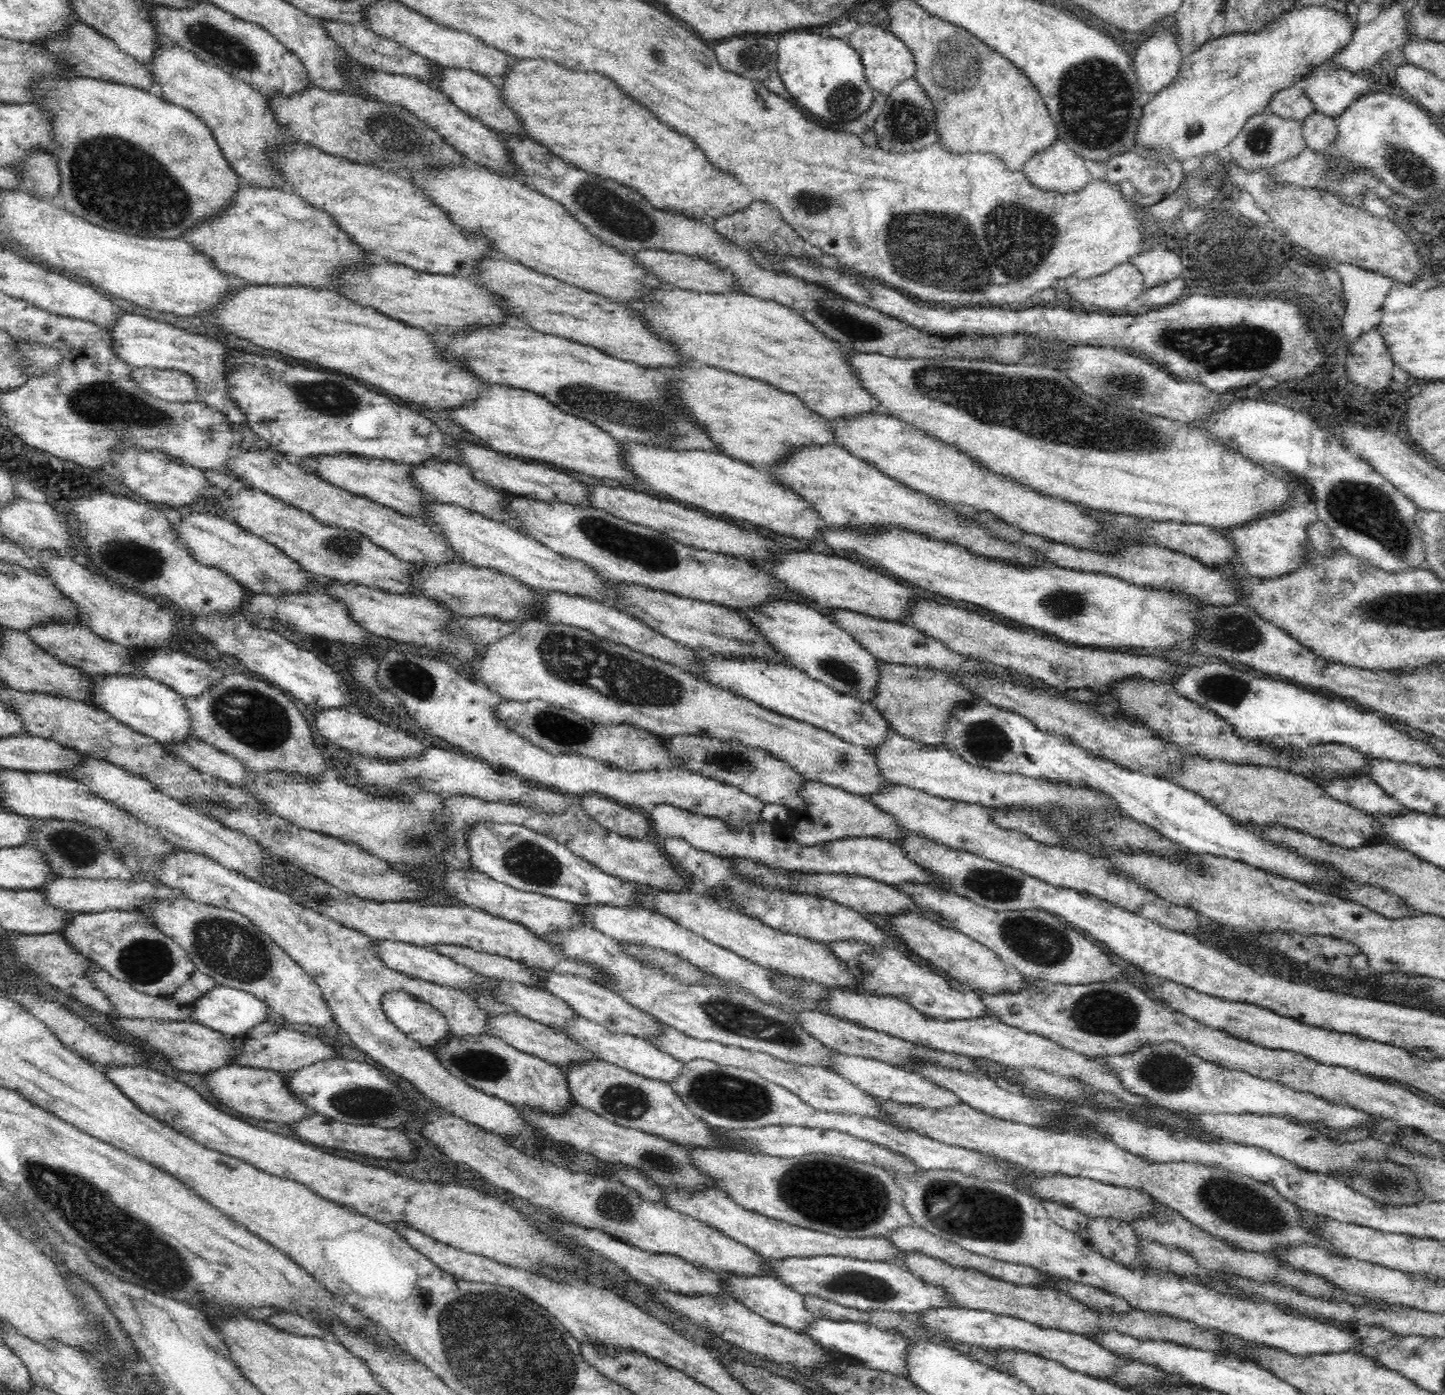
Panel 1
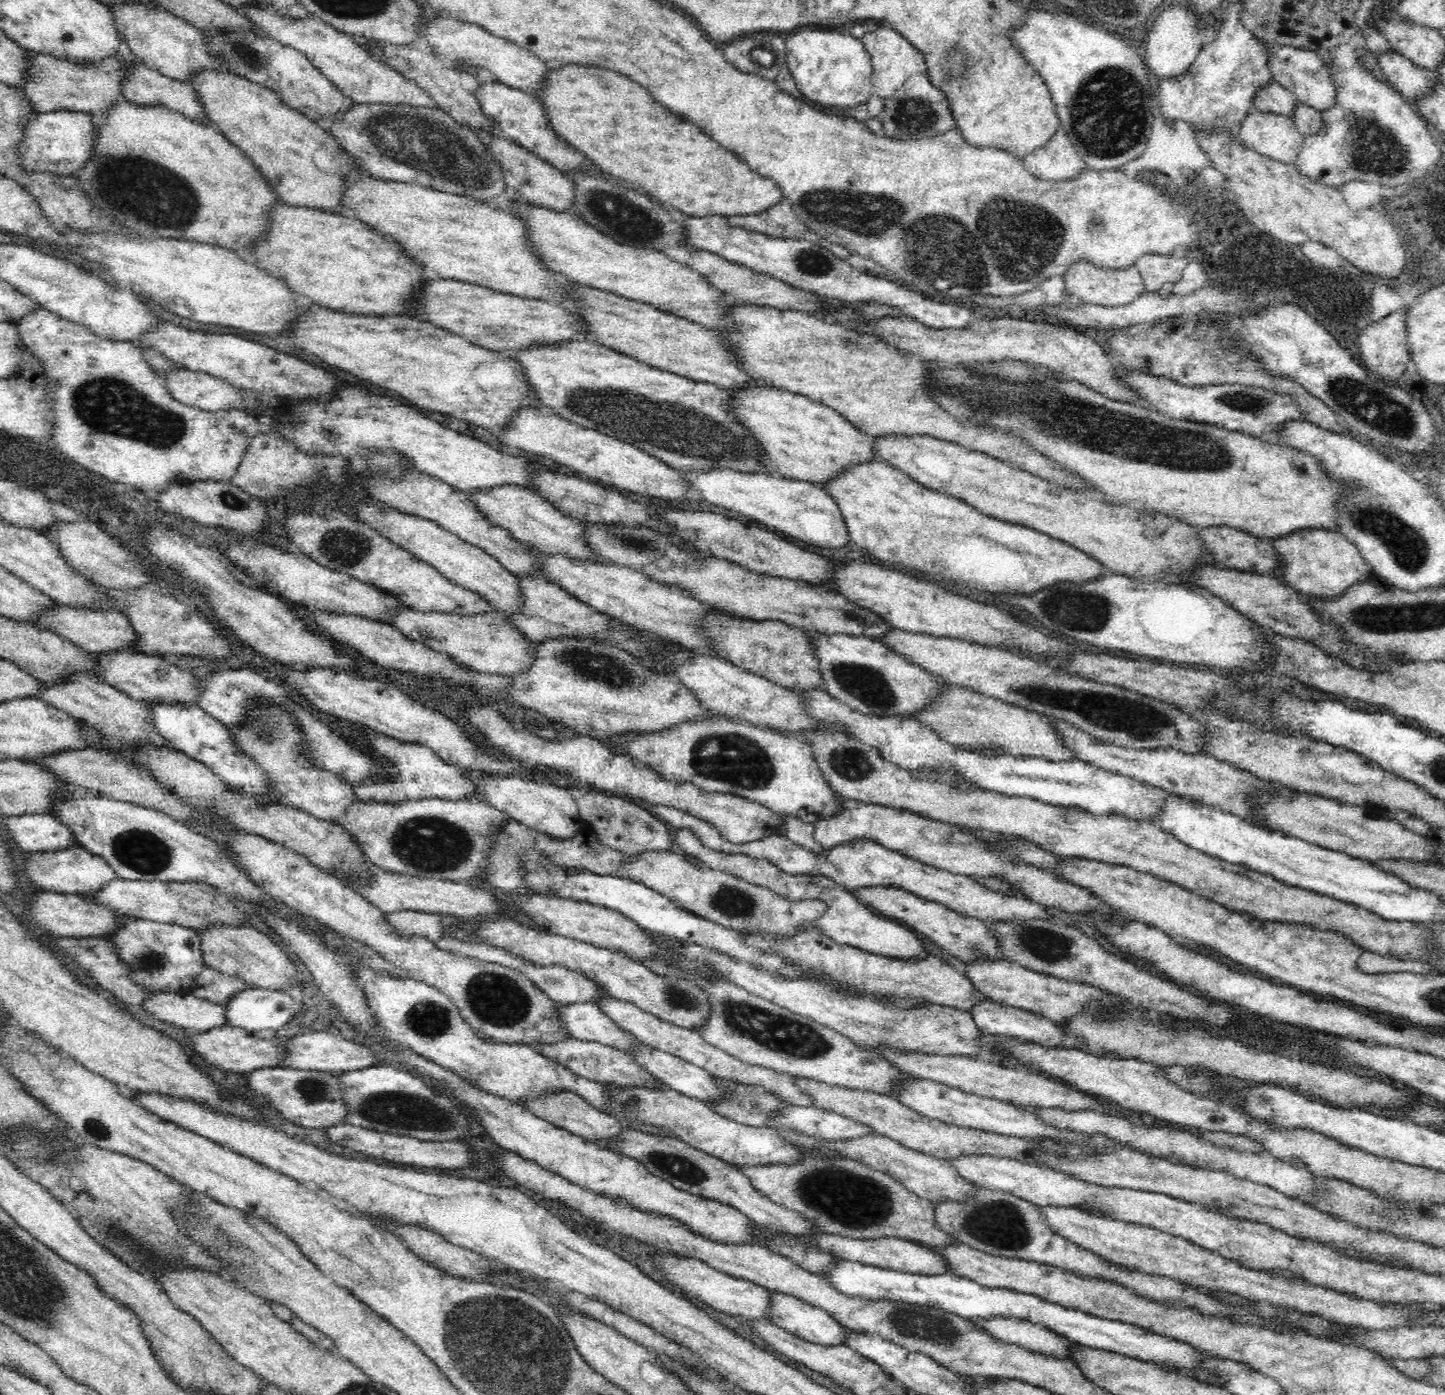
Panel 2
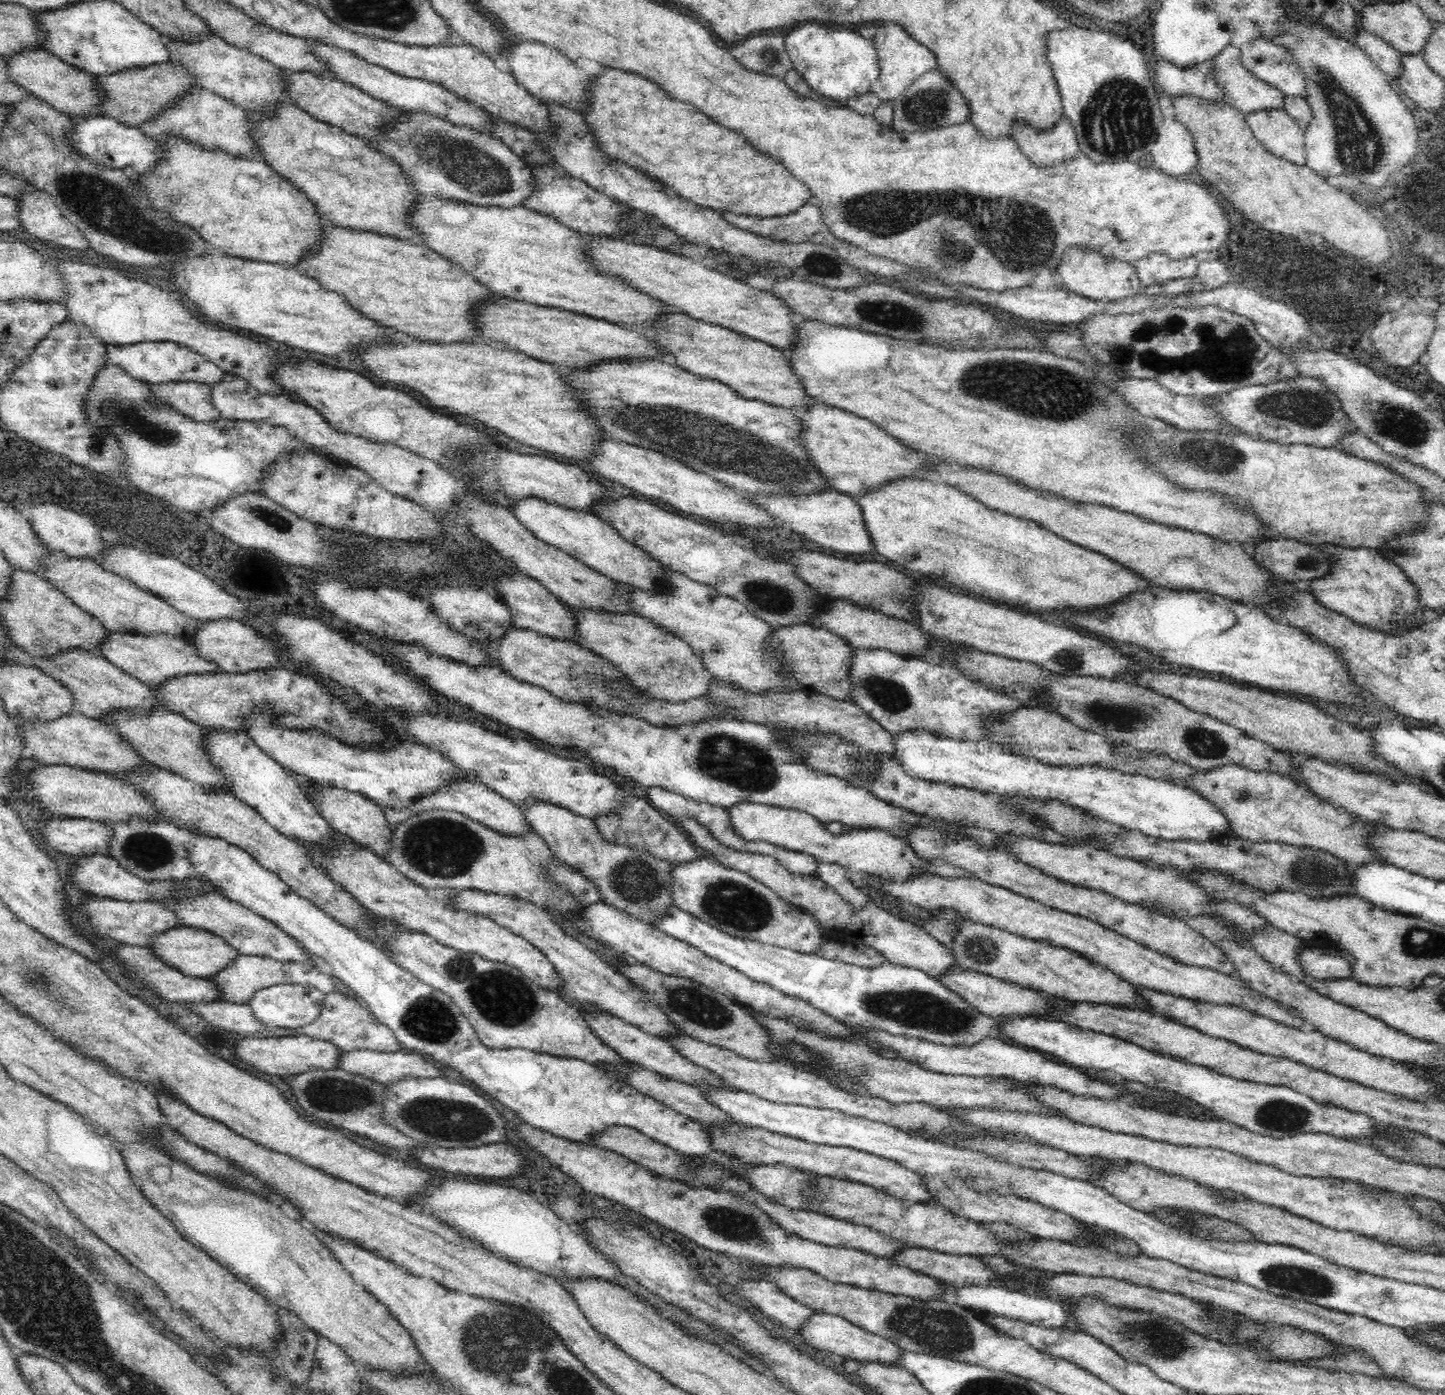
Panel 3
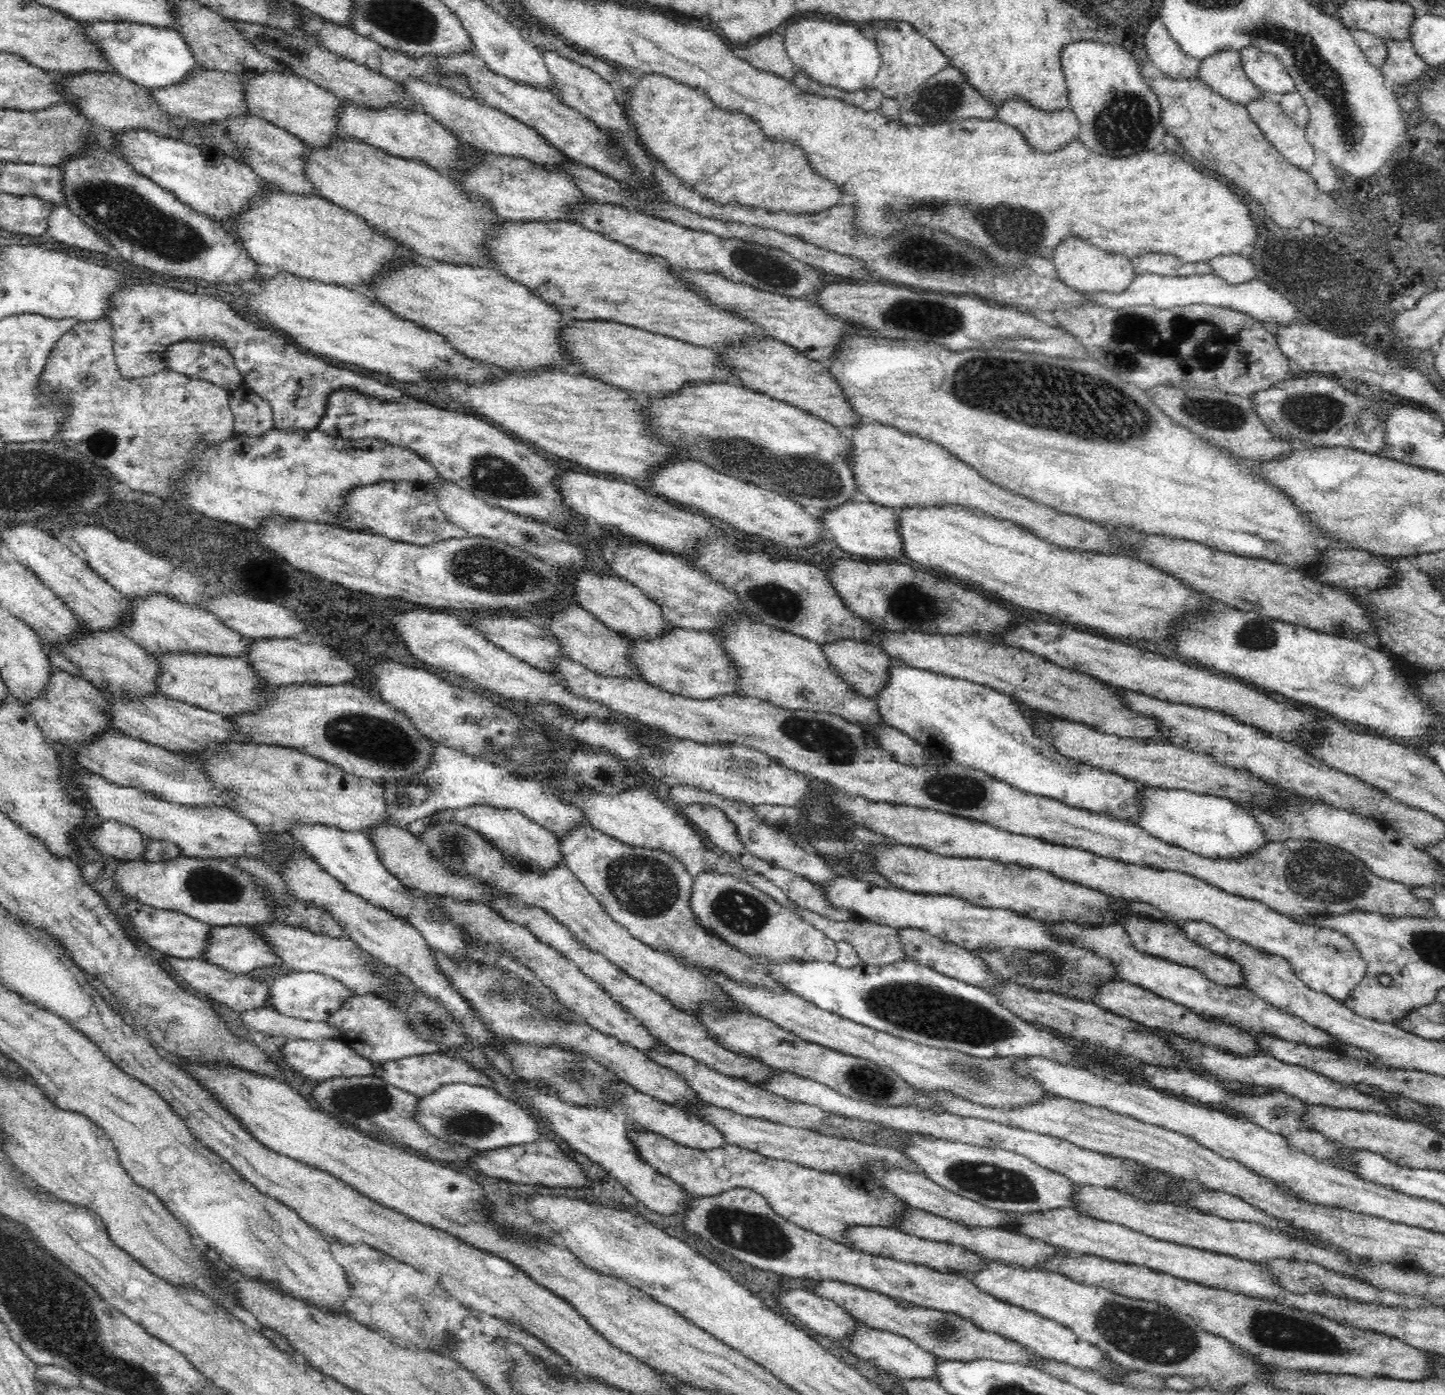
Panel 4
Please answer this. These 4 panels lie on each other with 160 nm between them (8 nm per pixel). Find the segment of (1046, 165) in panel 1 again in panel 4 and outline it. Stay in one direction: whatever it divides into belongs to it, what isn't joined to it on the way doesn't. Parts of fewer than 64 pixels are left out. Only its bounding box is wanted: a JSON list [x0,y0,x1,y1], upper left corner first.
[995,97,1080,152]

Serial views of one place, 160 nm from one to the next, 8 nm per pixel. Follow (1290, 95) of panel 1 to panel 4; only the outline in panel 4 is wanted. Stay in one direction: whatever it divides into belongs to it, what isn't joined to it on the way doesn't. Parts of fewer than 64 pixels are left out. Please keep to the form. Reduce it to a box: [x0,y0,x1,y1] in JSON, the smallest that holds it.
[1198,51,1264,105]

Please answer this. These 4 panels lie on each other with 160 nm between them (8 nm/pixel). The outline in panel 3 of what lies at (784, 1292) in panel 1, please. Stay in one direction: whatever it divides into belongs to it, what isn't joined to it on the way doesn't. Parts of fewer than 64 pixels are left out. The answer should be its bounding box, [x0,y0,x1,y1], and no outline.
[797,1311,905,1366]

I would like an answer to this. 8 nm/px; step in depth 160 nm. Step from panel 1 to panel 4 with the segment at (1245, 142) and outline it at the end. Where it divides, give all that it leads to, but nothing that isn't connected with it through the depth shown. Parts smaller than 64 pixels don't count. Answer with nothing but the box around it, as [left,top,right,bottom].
[1245,95,1316,172]

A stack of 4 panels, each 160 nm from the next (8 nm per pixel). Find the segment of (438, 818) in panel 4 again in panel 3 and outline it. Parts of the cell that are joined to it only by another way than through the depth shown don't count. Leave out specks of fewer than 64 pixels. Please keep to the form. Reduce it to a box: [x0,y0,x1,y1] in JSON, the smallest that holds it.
[378,778,533,836]

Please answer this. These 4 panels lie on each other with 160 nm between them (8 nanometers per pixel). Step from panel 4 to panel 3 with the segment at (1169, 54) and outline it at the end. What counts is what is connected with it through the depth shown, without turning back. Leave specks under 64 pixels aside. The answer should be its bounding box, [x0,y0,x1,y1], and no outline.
[1155,56,1224,101]

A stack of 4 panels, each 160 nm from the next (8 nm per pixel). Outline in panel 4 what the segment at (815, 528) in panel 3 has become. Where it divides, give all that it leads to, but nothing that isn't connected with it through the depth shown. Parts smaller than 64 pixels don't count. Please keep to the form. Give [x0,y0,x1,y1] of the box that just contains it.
[820,499,906,558]

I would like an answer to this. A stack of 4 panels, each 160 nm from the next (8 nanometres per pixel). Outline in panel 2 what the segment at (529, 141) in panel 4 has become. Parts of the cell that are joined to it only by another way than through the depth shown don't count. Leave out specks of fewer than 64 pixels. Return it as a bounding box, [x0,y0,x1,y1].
[238,7,438,108]

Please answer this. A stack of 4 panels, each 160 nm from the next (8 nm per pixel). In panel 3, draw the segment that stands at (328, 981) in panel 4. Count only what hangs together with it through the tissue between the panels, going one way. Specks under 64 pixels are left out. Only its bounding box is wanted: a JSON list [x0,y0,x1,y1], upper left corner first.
[249,984,327,1029]

